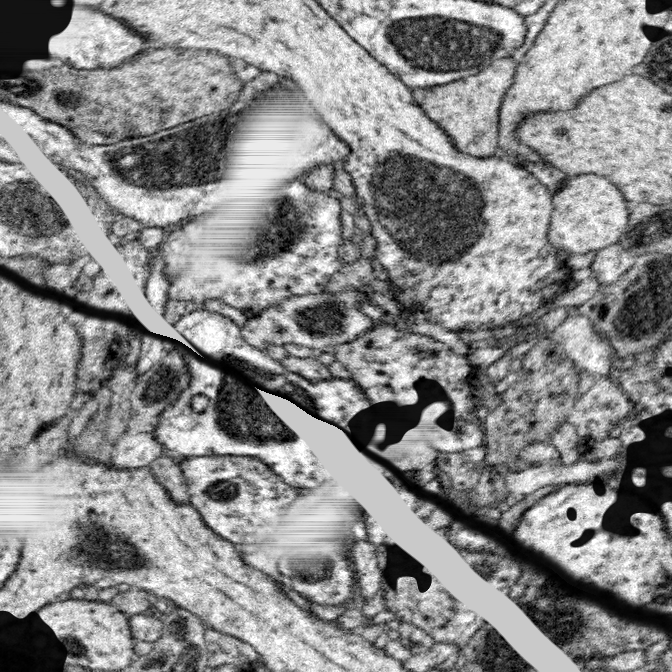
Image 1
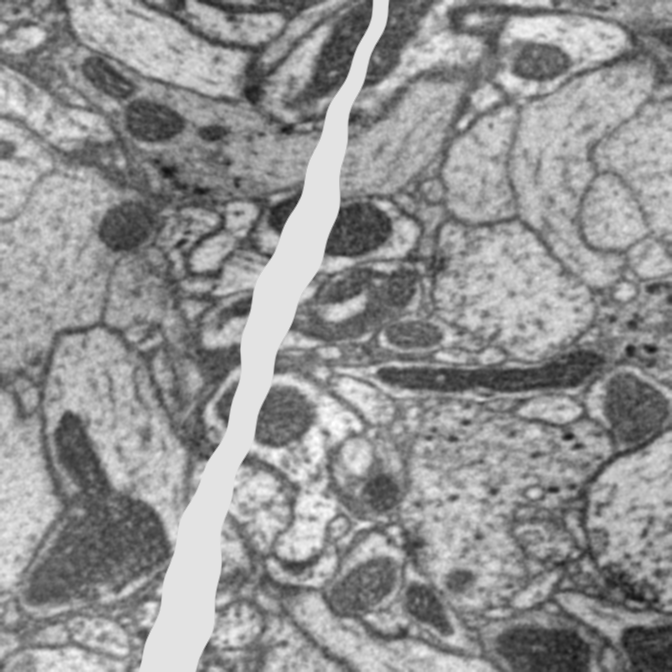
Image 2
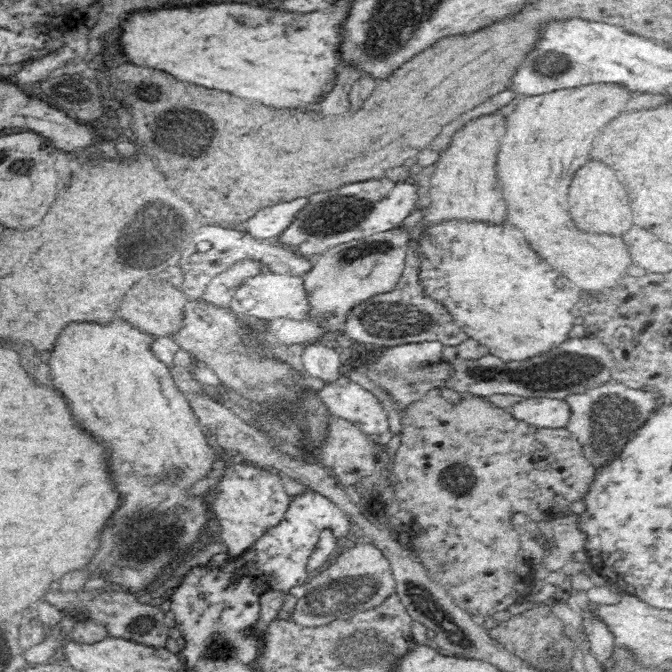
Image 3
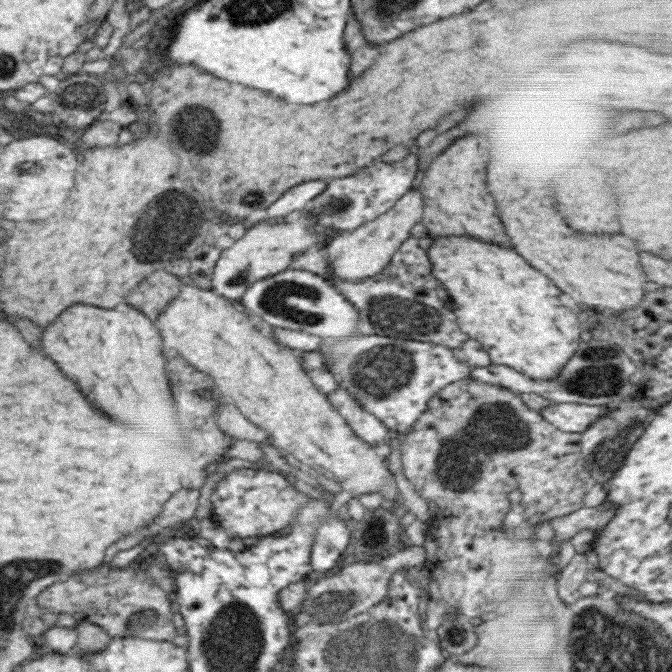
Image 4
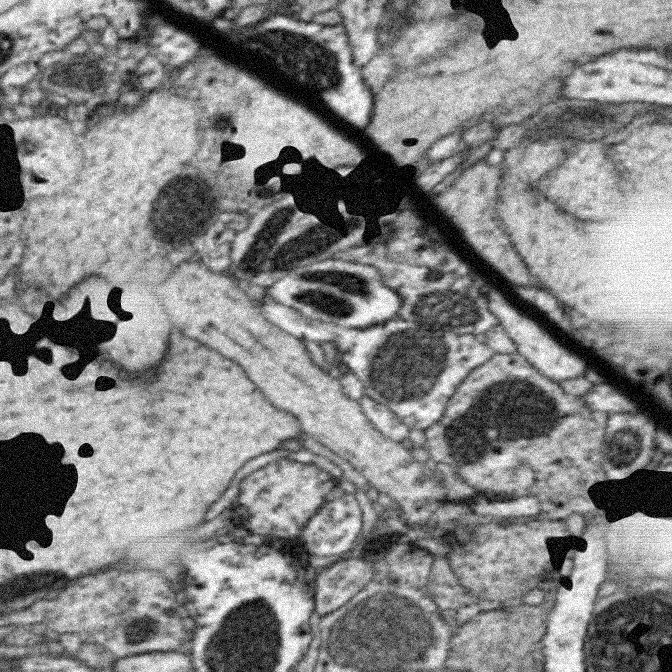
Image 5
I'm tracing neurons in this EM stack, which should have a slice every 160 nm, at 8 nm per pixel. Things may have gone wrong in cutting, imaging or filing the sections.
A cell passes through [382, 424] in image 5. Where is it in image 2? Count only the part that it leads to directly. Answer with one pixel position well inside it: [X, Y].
[361, 397]

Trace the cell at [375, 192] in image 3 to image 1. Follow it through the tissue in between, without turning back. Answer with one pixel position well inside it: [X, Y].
[288, 242]

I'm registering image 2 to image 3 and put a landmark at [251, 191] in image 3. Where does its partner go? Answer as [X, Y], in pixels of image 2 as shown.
[236, 183]

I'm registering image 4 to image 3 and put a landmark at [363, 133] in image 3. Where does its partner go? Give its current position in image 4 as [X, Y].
[351, 119]

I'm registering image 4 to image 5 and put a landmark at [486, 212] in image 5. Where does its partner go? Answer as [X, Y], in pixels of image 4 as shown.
[486, 191]

